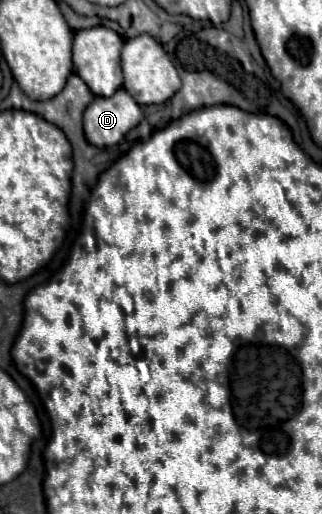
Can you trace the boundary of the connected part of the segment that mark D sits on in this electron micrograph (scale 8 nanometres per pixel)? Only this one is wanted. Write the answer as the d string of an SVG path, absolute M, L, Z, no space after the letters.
M117 89L109 99L95 97L85 109L83 131L91 145L111 147L117 145L141 121L141 107L125 91Z

